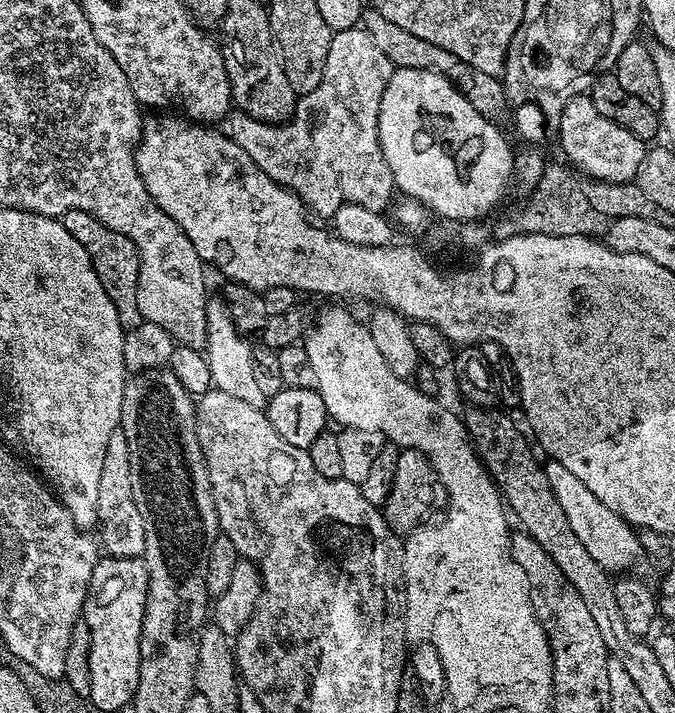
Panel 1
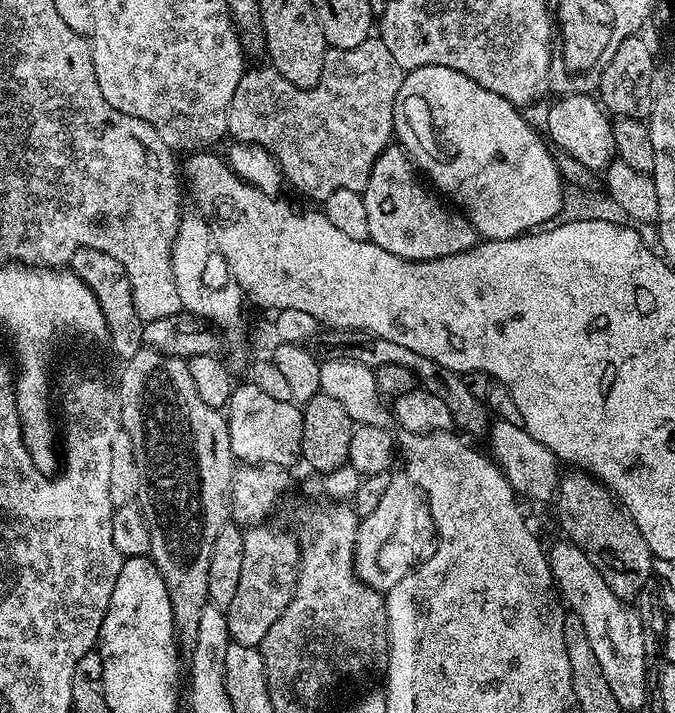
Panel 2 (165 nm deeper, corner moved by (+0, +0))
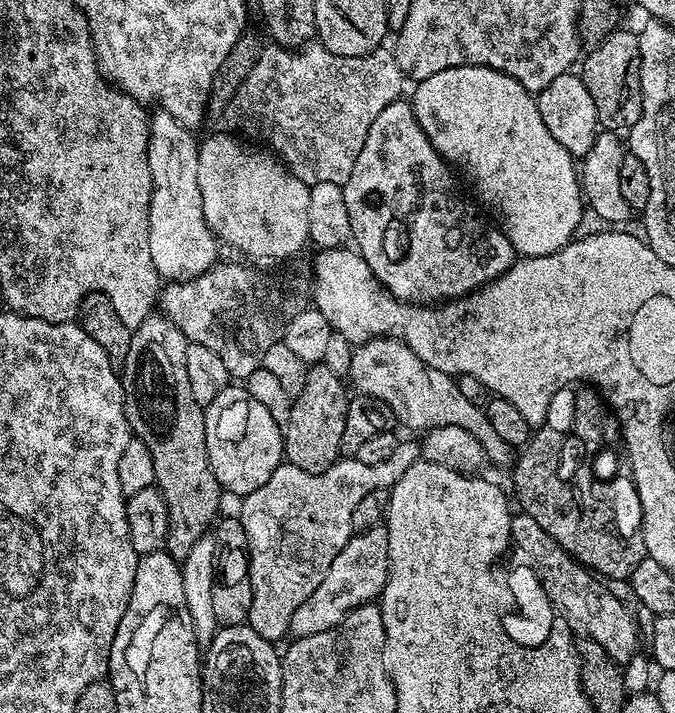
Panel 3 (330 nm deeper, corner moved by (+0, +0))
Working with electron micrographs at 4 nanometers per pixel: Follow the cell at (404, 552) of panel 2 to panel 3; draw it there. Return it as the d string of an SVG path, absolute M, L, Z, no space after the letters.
M377 526L353 534L342 552L338 554L322 579L306 602L302 602L294 616L290 619L289 633L295 639L310 638L314 634L322 634L322 630L330 630L350 614L358 606L375 601L381 595L388 581L388 530Z

